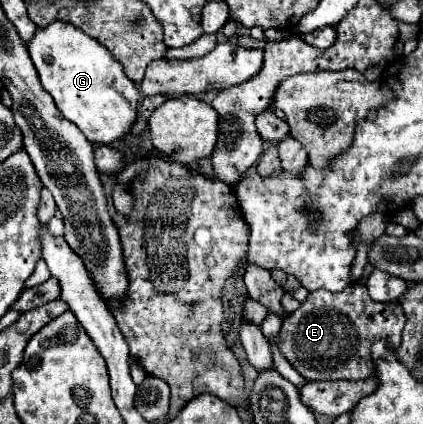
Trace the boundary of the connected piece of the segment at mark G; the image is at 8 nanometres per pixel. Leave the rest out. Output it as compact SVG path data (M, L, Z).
M52 21L48 27L36 27L28 51L42 87L52 95L60 113L72 121L88 141L106 145L130 131L130 125L138 115L140 91L104 45L72 23Z

